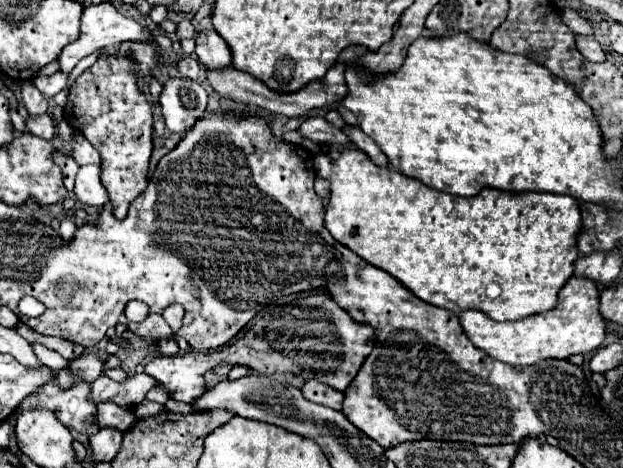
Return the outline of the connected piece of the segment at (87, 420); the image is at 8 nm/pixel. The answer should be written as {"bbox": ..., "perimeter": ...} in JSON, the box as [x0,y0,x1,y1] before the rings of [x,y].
{"bbox":[19,382,99,436],"perimeter":[[[57,382],[45,384],[43,388],[39,388],[35,394],[27,396],[19,410],[27,410],[35,404],[51,410],[59,422],[63,422],[65,426],[75,428],[79,434],[83,436],[91,436],[95,434],[95,430],[99,430],[97,426],[97,406],[87,398],[89,396],[90,384],[80,382],[71,388],[71,390],[61,390],[57,386]]]}

